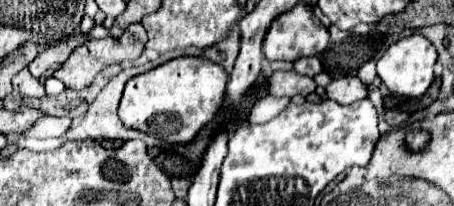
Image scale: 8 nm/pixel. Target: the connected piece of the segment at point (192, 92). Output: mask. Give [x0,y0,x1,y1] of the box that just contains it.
[119,57,227,143]

